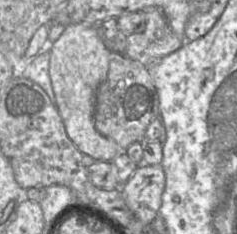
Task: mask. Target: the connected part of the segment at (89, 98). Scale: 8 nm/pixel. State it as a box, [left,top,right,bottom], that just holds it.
[49,23,124,162]

